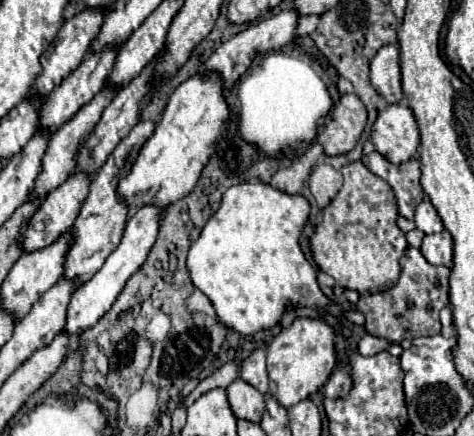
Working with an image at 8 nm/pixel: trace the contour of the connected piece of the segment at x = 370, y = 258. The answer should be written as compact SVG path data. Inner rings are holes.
M361 162L341 168L343 188L323 210L323 222L311 236L311 252L317 266L335 278L341 288L375 292L399 280L399 258L407 248L405 234L397 228L397 202L391 186L369 172Z

